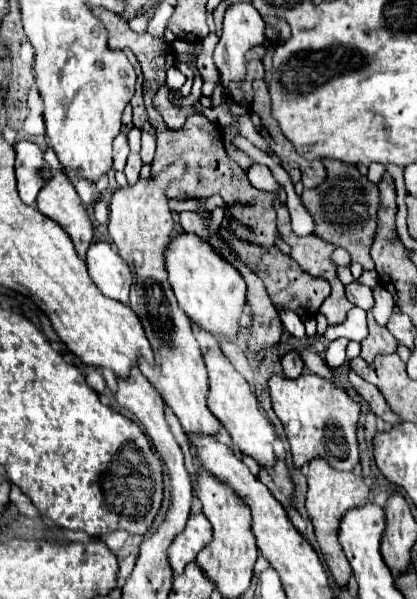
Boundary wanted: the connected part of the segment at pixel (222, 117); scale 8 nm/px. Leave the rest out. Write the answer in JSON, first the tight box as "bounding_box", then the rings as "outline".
{"bounding_box":[193,100,232,126],"outline":[[[199,100],[193,105],[193,108],[204,114],[210,121],[217,123],[219,126],[227,126],[231,124],[232,115],[226,103],[219,105],[219,111],[213,111],[212,108],[203,107]]]}

